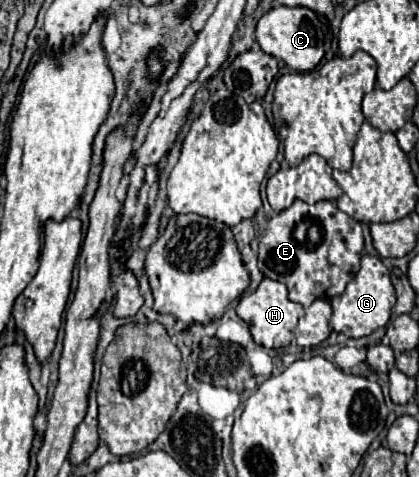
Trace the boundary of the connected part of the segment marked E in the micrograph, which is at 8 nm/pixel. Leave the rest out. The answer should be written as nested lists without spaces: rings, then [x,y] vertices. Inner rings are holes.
[[[294,200],[294,204],[280,214],[276,214],[266,232],[260,238],[258,268],[264,276],[278,280],[288,286],[288,296],[292,302],[308,308],[314,300],[330,300],[344,292],[350,280],[360,270],[360,252],[364,248],[362,226],[348,214],[340,212],[334,202],[306,204]],[[308,232],[320,232],[320,240],[312,242]]]

